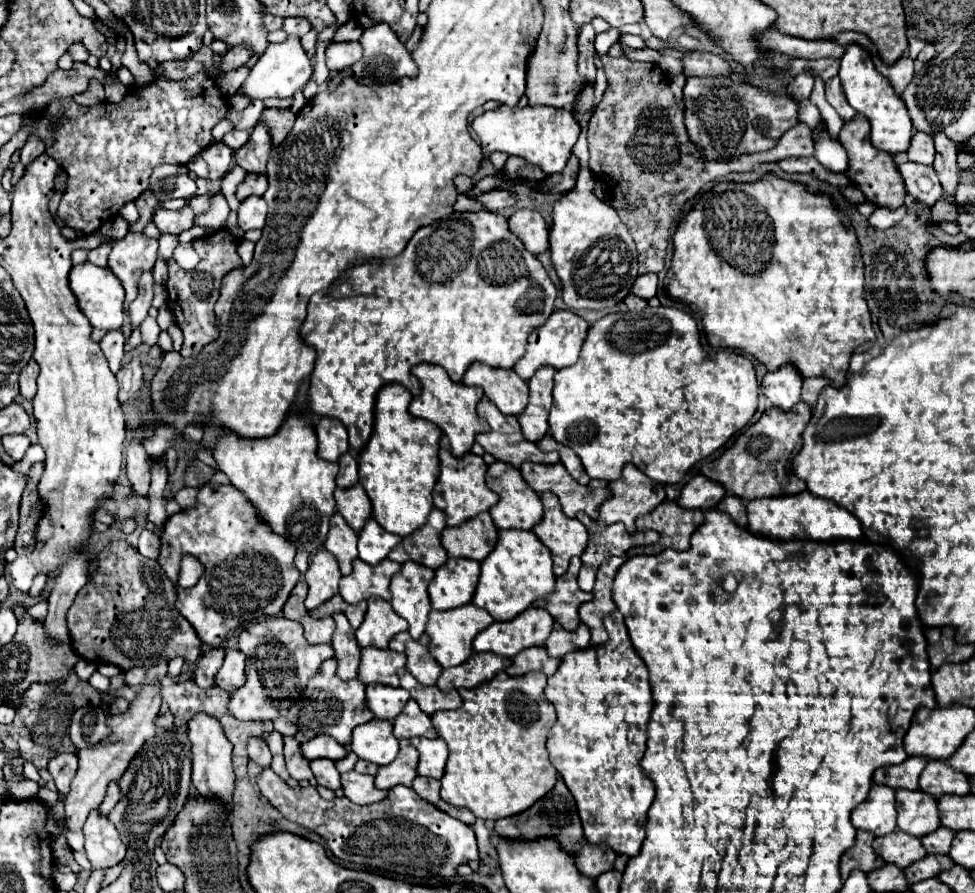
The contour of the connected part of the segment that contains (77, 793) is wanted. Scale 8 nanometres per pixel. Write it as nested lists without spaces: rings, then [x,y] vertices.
[[[144,686],[138,692],[138,698],[134,702],[130,702],[128,712],[108,718],[108,726],[112,728],[112,736],[104,744],[96,744],[96,748],[88,748],[88,750],[78,752],[78,758],[80,758],[78,772],[70,784],[68,796],[64,796],[64,804],[66,804],[64,824],[70,832],[82,830],[90,810],[94,810],[102,804],[102,800],[106,796],[106,786],[124,774],[124,770],[128,768],[128,764],[136,756],[136,752],[144,746],[146,740],[150,740],[156,734],[154,722],[156,722],[160,704],[162,704],[160,690],[154,686]]]

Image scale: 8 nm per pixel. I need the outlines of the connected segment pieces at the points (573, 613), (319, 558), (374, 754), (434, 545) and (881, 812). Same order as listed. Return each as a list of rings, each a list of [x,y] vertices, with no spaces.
[[[572,558],[570,560],[570,568],[564,576],[560,576],[556,580],[556,588],[552,592],[552,596],[546,596],[544,600],[536,600],[536,608],[544,608],[552,614],[552,618],[562,624],[564,630],[576,630],[580,624],[580,616],[578,616],[578,608],[592,600],[590,592],[584,592],[578,588],[578,570],[580,570],[582,562],[580,558]]]
[[[328,550],[318,552],[310,566],[308,572],[304,574],[306,584],[308,584],[308,596],[306,596],[306,608],[314,610],[320,604],[324,604],[326,600],[330,600],[332,596],[338,594],[338,582],[340,582],[340,570],[338,570],[338,562],[334,558],[334,554],[330,554]]]
[[[374,718],[368,724],[356,726],[350,748],[366,762],[378,766],[390,764],[398,756],[398,740],[392,734],[392,722]]]
[[[426,522],[422,528],[412,532],[412,536],[402,538],[402,542],[388,554],[388,558],[400,564],[412,560],[436,570],[448,560],[448,554],[440,542],[440,530]]]
[[[872,784],[868,798],[852,810],[854,828],[870,830],[876,836],[896,830],[896,792],[884,784]]]

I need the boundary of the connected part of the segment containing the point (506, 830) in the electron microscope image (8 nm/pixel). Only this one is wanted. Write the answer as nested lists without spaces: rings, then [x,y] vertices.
[[[558,780],[554,790],[550,794],[546,794],[544,798],[540,798],[528,810],[494,822],[494,832],[500,838],[504,836],[504,840],[518,840],[518,842],[552,838],[570,856],[576,854],[576,846],[584,838],[584,832],[582,832],[582,826],[580,826],[580,818],[578,818],[578,810],[576,810],[576,802],[574,802],[570,790],[566,788],[566,784],[562,780]]]

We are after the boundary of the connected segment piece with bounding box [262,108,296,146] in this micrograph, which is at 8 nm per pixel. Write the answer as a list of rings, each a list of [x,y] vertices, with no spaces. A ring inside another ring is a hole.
[[[266,108],[262,112],[262,116],[268,116],[268,124],[272,124],[272,143],[274,146],[281,144],[292,130],[296,114],[290,110],[274,110],[274,108]]]

